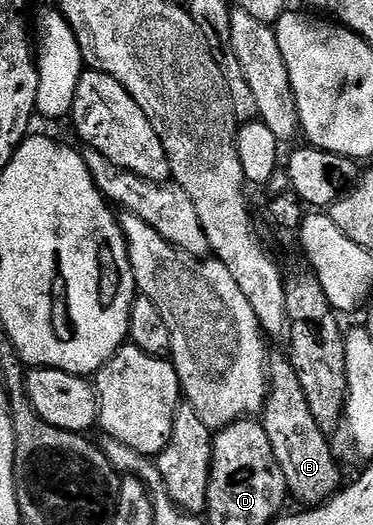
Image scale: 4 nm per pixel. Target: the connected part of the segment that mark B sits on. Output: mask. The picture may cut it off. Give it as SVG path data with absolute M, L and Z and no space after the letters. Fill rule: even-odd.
M285 355L269 357L269 392L266 403L260 413L264 430L268 434L268 442L272 442L272 454L276 454L276 462L280 462L280 470L284 470L284 482L287 493L299 500L302 506L317 506L326 503L335 492L343 487L342 472L338 462L330 450L327 433L312 418L312 410L308 410L308 398L304 398L304 389L300 386L300 378L296 378L296 370L290 365Z

